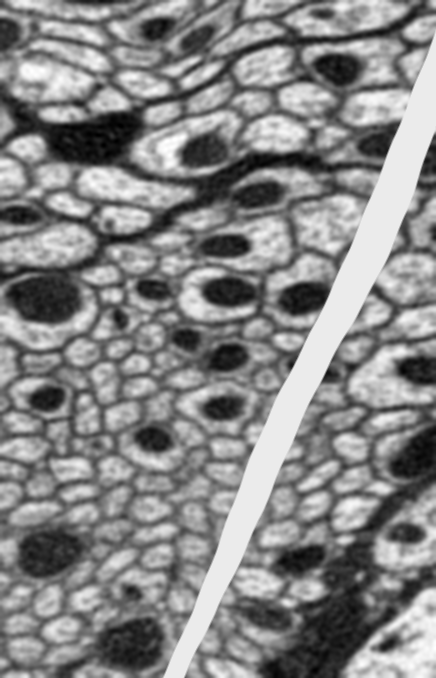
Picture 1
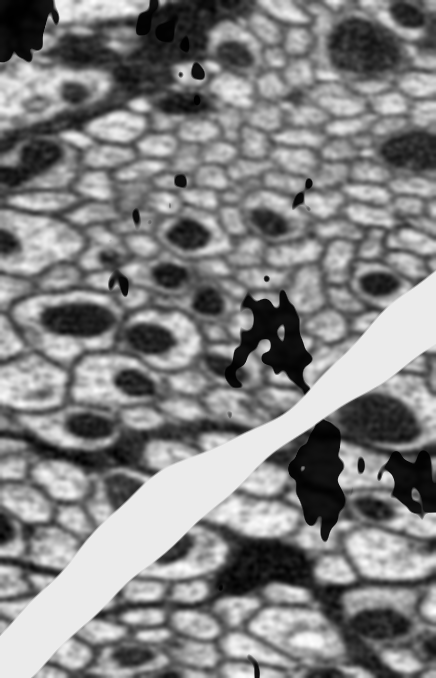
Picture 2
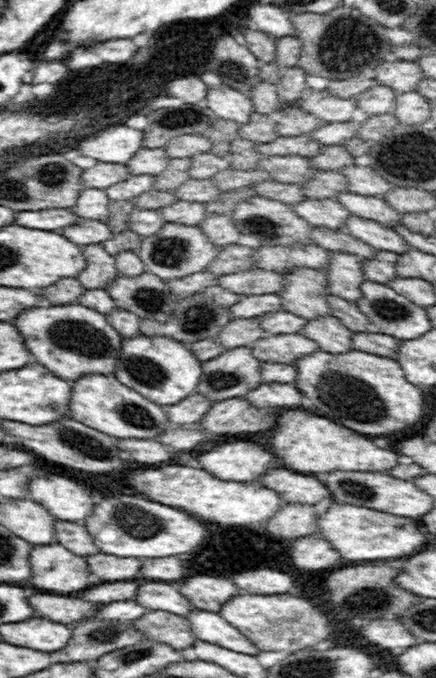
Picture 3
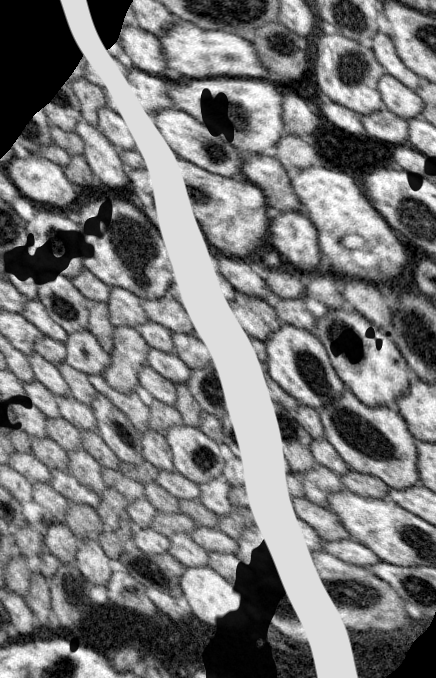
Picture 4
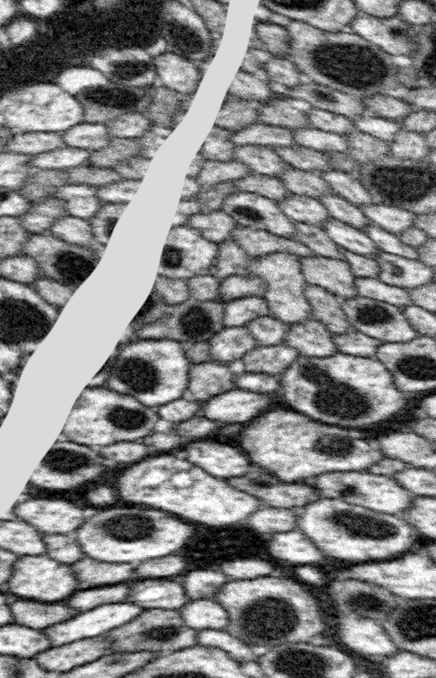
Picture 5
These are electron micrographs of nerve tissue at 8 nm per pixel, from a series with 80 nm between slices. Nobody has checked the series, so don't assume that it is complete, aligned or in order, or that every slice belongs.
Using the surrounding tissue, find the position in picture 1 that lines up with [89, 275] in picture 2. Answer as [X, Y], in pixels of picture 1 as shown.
[342, 355]

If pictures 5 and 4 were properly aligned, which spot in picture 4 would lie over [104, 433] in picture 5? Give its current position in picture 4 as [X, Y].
[382, 358]

